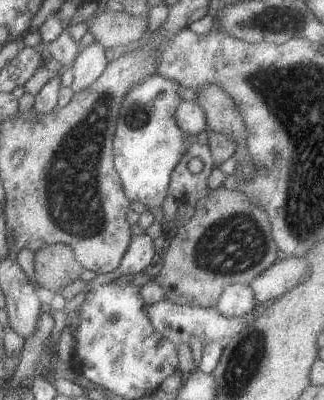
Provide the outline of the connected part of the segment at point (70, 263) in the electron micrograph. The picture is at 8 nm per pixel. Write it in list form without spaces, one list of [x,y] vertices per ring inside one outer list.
[[[62,243],[46,245],[40,249],[35,254],[35,269],[38,282],[55,293],[76,282],[86,270],[84,265],[78,262],[75,250]]]

